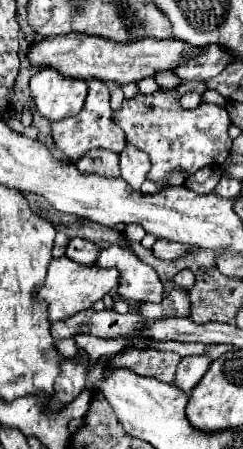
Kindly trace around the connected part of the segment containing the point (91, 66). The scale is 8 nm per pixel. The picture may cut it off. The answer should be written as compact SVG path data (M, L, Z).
M60 35L52 39L38 41L30 51L28 59L40 67L54 67L66 77L80 77L80 79L102 79L112 81L118 85L138 83L140 79L154 77L160 71L172 71L184 65L188 59L196 57L200 47L192 47L180 39L138 39L128 43L118 43L104 37L94 35Z

